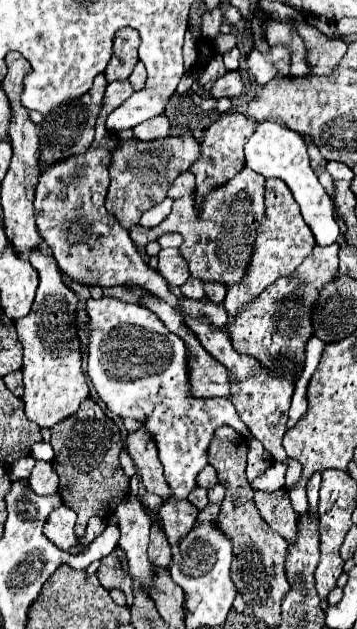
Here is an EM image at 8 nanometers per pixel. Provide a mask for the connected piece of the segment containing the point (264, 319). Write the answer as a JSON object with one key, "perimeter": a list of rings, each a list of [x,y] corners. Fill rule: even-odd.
{"perimeter":[[[315,245],[313,251],[303,259],[303,263],[289,275],[271,283],[261,295],[257,295],[251,305],[243,305],[237,311],[235,321],[227,327],[233,347],[239,353],[247,353],[263,363],[267,369],[279,369],[279,363],[299,363],[303,367],[305,341],[313,335],[311,325],[311,305],[319,297],[319,289],[337,275],[339,265],[339,245]]]}

